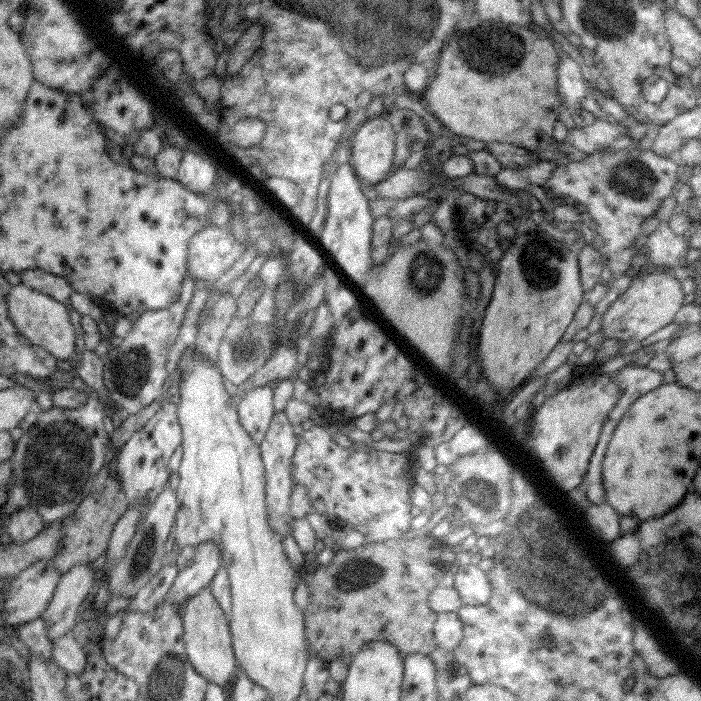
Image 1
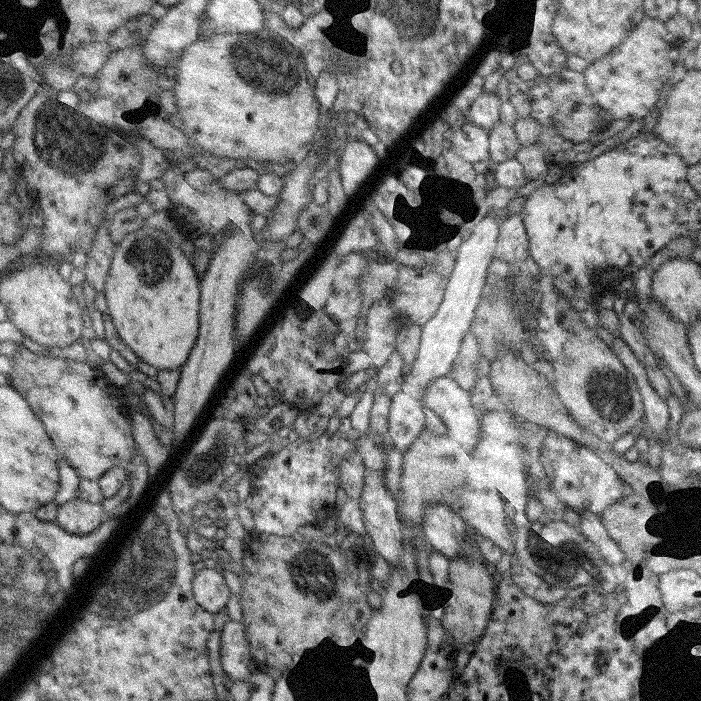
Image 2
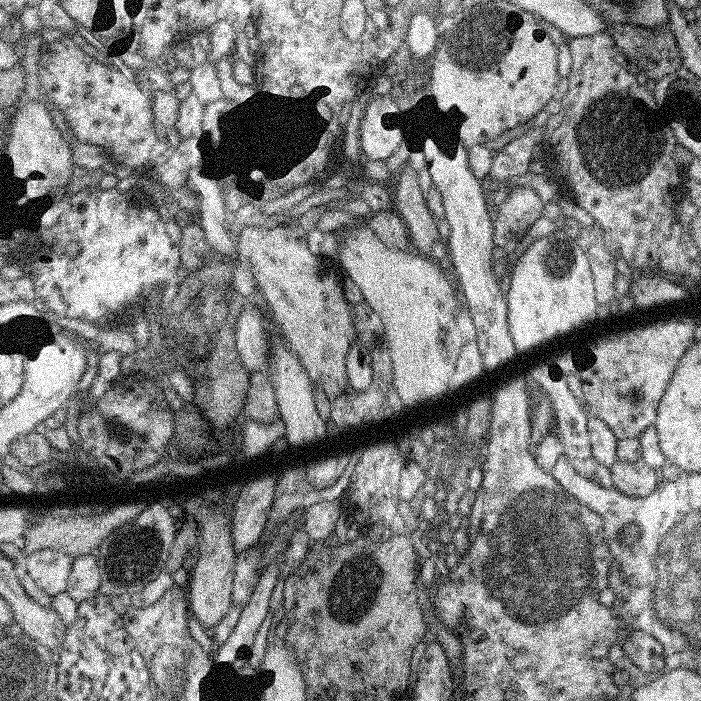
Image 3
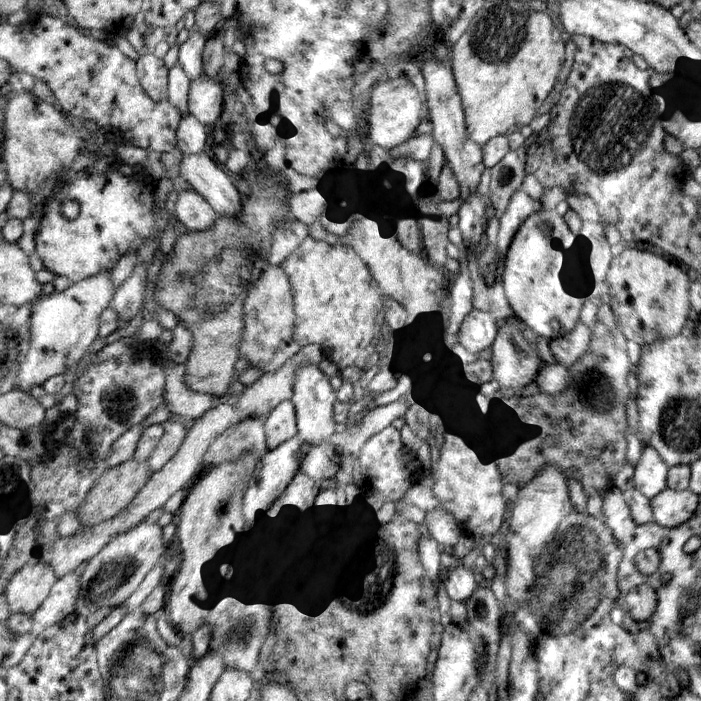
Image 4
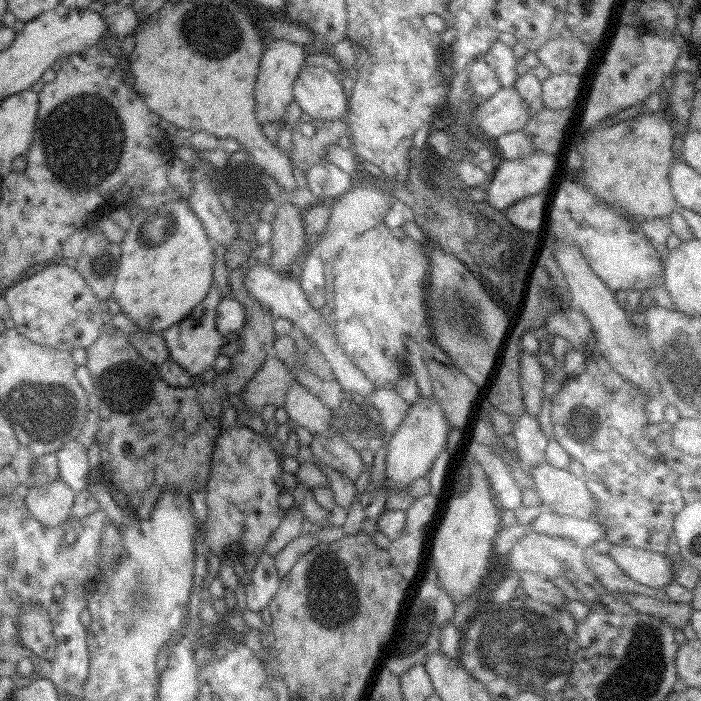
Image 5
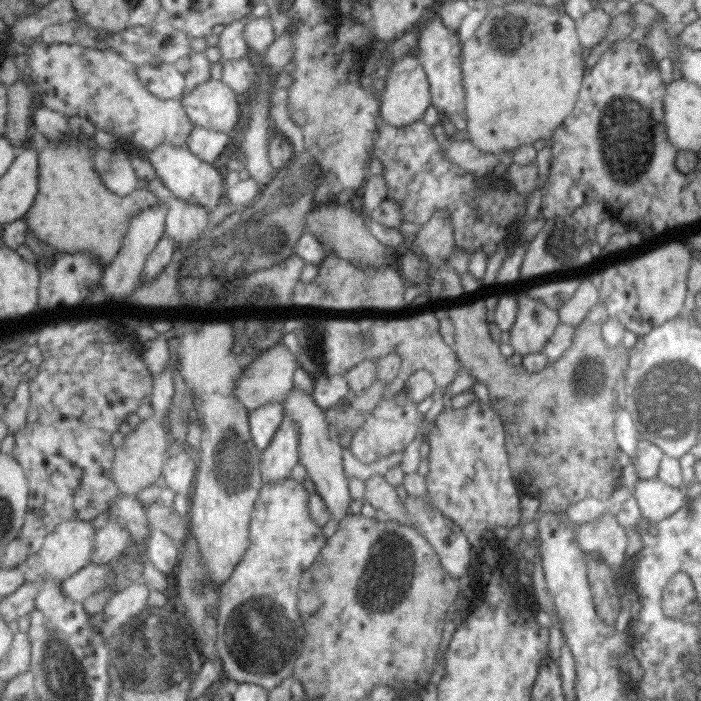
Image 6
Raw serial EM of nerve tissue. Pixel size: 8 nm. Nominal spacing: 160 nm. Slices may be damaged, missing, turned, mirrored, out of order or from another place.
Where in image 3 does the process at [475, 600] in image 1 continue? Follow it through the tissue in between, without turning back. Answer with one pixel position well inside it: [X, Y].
[450, 604]

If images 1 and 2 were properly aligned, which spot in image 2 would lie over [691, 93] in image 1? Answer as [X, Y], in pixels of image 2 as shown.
[19, 59]

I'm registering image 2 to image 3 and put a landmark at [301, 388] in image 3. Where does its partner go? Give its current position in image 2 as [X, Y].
[424, 350]

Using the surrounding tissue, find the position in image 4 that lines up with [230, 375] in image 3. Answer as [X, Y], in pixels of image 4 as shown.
[236, 334]

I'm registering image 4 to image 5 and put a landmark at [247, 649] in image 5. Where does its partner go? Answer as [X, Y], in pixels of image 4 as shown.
[467, 632]

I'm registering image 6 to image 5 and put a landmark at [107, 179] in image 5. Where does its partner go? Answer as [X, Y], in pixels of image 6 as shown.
[601, 184]

